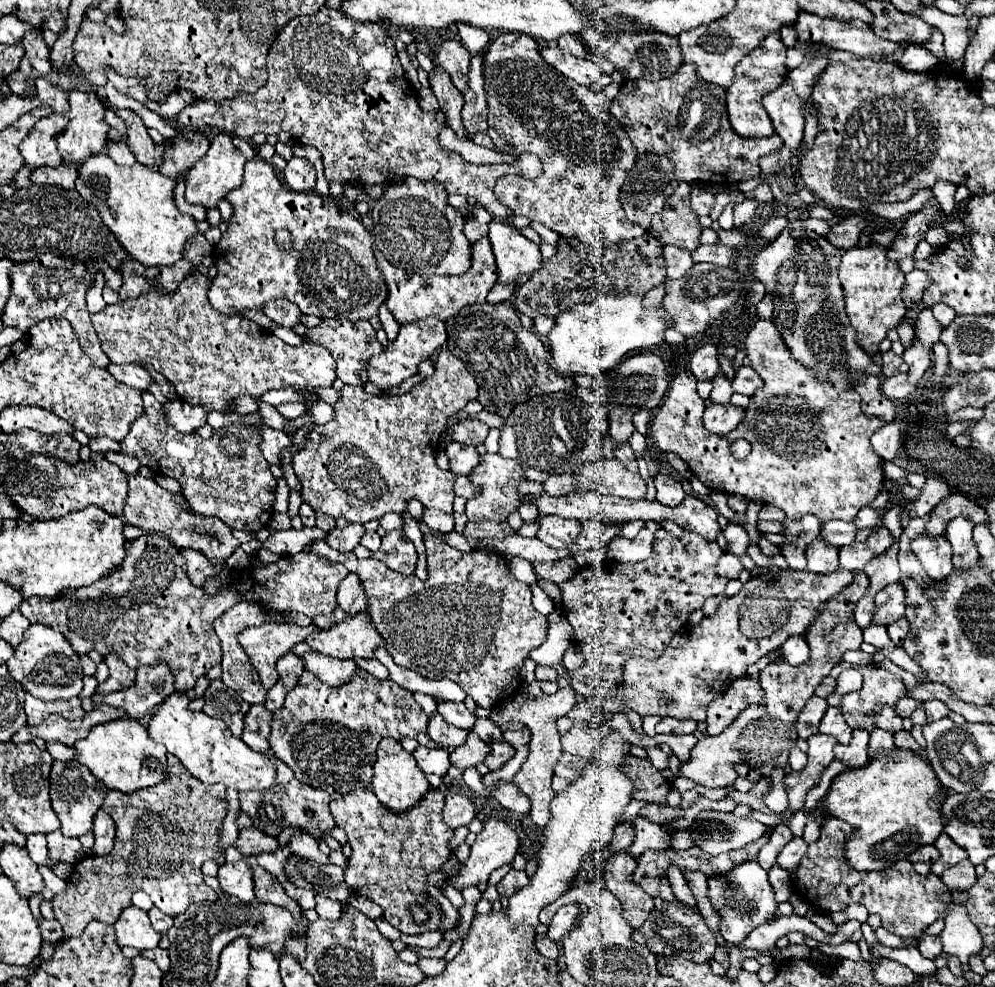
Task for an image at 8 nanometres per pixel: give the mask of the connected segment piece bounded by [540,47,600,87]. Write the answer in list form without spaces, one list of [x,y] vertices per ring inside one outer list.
[[[544,47],[540,53],[548,65],[552,65],[554,69],[564,73],[566,77],[570,77],[578,85],[590,87],[600,77],[600,69],[596,63],[592,63],[588,59],[578,59],[578,57],[570,55],[568,51],[562,51],[558,47],[554,47],[554,49]]]

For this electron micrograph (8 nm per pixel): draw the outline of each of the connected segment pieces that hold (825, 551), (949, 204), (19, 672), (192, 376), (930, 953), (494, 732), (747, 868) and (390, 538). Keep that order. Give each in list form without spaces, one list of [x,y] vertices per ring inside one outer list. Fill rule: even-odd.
[[[816,537],[806,547],[806,559],[808,559],[808,571],[812,571],[812,573],[830,573],[840,567],[838,547],[828,545],[820,537]]]
[[[938,181],[934,185],[932,193],[938,199],[938,203],[940,203],[940,207],[942,207],[944,213],[950,213],[954,209],[954,205],[956,205],[956,201],[954,201],[954,193],[956,193],[954,183],[950,183],[950,181]]]
[[[30,625],[22,643],[16,647],[14,657],[6,663],[10,675],[34,697],[76,697],[82,691],[82,663],[78,653],[70,647],[66,637],[48,625]]]
[[[194,273],[186,277],[174,295],[164,293],[144,293],[134,301],[118,301],[116,305],[106,305],[106,309],[92,315],[92,325],[98,333],[104,353],[112,363],[126,365],[150,365],[158,373],[162,373],[176,389],[178,397],[188,405],[204,405],[214,411],[230,411],[234,409],[234,399],[240,395],[262,397],[270,389],[292,387],[300,395],[304,395],[306,403],[318,401],[316,389],[332,387],[336,379],[336,361],[328,353],[328,349],[320,343],[302,343],[300,347],[286,345],[282,339],[272,335],[272,331],[260,327],[258,323],[244,317],[226,317],[212,309],[208,301],[210,279],[202,273]]]
[[[924,933],[918,941],[918,949],[924,957],[928,959],[936,959],[940,953],[942,953],[942,941],[940,941],[940,935],[928,935]]]
[[[484,717],[484,719],[476,719],[472,731],[486,743],[496,743],[496,741],[502,741],[502,729],[500,725],[496,725],[492,719]]]
[[[746,861],[734,871],[726,873],[726,877],[710,877],[708,879],[708,897],[712,901],[712,907],[720,913],[720,933],[730,945],[738,945],[742,939],[748,937],[748,933],[774,917],[776,913],[776,899],[774,889],[768,883],[768,873],[758,865],[758,861]]]
[[[402,529],[388,531],[386,537],[382,539],[382,545],[378,551],[372,553],[374,559],[384,561],[392,571],[402,573],[404,577],[414,575],[416,563],[418,563],[418,553],[414,543],[404,535]]]

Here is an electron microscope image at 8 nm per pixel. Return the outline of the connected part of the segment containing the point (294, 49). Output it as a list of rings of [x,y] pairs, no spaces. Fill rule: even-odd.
[[[320,9],[318,13],[314,15],[304,15],[304,17],[294,17],[290,19],[282,31],[278,33],[276,41],[272,43],[270,47],[270,53],[268,53],[268,81],[266,85],[262,85],[258,91],[254,93],[246,93],[246,91],[240,91],[236,97],[232,99],[226,99],[226,101],[220,101],[216,103],[216,109],[214,109],[214,101],[196,101],[192,107],[186,107],[180,111],[178,117],[174,117],[174,121],[180,125],[180,127],[188,127],[188,129],[202,129],[204,125],[208,127],[214,127],[214,129],[220,129],[220,131],[226,131],[226,133],[232,133],[232,135],[238,135],[246,141],[252,139],[252,135],[256,133],[264,133],[264,135],[278,135],[280,131],[286,131],[292,135],[294,141],[298,143],[304,143],[304,145],[312,145],[316,147],[320,153],[322,153],[322,159],[324,159],[324,177],[328,183],[358,183],[362,187],[374,187],[374,185],[386,185],[386,183],[392,183],[400,177],[416,177],[416,179],[440,179],[446,187],[446,191],[450,193],[460,193],[464,197],[476,197],[476,201],[488,209],[494,217],[512,217],[512,209],[506,209],[506,205],[502,205],[496,197],[494,197],[494,185],[496,185],[496,179],[506,175],[506,173],[520,173],[524,177],[536,177],[538,171],[542,173],[542,161],[540,157],[532,155],[532,153],[520,153],[516,157],[514,163],[496,163],[496,165],[472,165],[468,161],[464,161],[458,153],[446,153],[440,145],[438,145],[438,131],[442,129],[442,125],[436,123],[434,115],[432,113],[424,113],[418,105],[418,99],[416,95],[412,95],[412,87],[410,83],[406,81],[406,75],[402,71],[402,65],[400,65],[400,59],[398,59],[398,53],[396,53],[396,47],[394,47],[394,41],[392,37],[388,35],[388,31],[384,29],[384,25],[374,25],[374,23],[358,23],[358,21],[346,21],[346,17],[342,17],[342,13],[338,13],[336,9]]]

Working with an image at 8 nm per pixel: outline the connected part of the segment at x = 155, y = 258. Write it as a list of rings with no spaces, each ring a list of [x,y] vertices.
[[[98,153],[80,167],[76,191],[100,211],[102,221],[124,249],[128,249],[132,259],[140,261],[144,267],[156,267],[180,261],[188,239],[192,241],[198,235],[196,219],[182,215],[176,207],[172,195],[174,185],[176,179],[166,177],[152,167],[142,163],[130,167],[116,165],[106,153]]]

